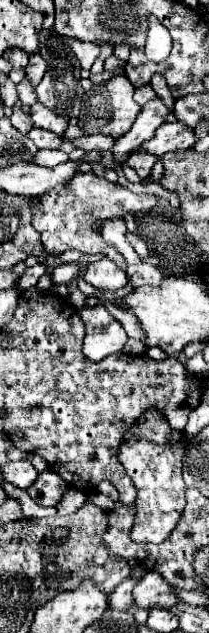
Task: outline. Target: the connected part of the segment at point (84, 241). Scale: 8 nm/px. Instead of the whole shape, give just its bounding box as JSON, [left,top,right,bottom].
[31,172,153,268]

